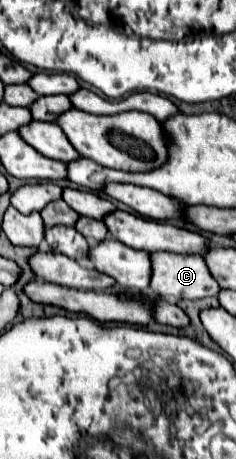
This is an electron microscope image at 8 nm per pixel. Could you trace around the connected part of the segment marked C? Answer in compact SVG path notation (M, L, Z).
M154 252L152 254L152 282L150 288L154 294L178 302L178 300L198 300L206 296L216 296L220 292L218 282L210 274L202 256L192 254L174 254L174 252Z

